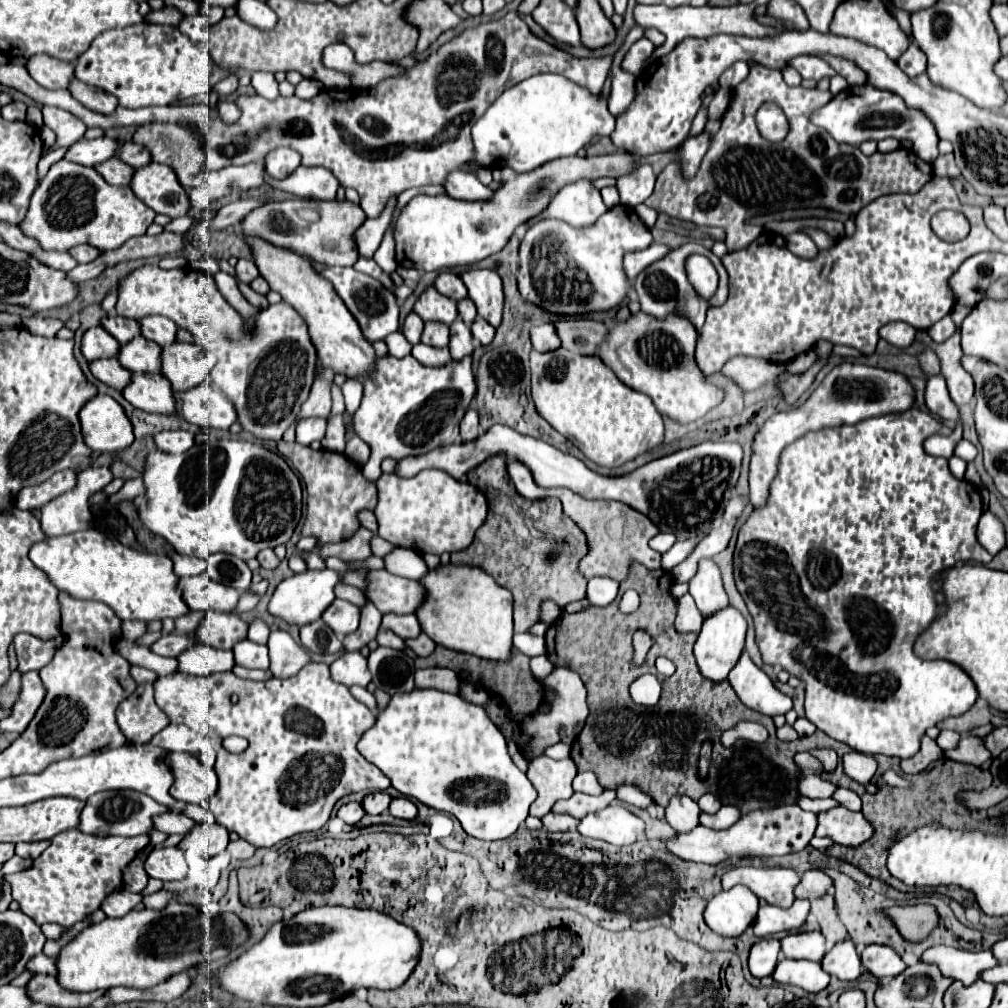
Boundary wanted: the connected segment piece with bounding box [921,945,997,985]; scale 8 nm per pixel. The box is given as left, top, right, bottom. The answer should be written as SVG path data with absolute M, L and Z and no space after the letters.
M935 945L927 949L921 957L927 965L937 965L943 977L949 977L953 981L961 981L963 985L971 985L979 979L979 973L985 969L991 969L997 965L997 959L991 951L961 951L955 947Z

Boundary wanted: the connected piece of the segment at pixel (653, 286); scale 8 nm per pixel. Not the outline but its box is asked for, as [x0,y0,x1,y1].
[635,243,727,329]

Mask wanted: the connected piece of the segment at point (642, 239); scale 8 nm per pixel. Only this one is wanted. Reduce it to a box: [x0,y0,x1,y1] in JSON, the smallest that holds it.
[517,205,653,315]

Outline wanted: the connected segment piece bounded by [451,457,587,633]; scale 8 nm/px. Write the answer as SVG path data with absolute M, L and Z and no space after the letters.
M505 457L483 461L483 465L471 469L467 481L485 493L489 513L487 521L477 529L473 543L465 551L451 553L451 563L481 567L501 587L511 591L515 601L515 633L525 633L539 621L539 605L543 599L553 599L559 607L583 599L587 579L579 573L577 563L587 553L587 537L563 513L559 499L547 497L529 503L523 497L511 497L513 489Z

